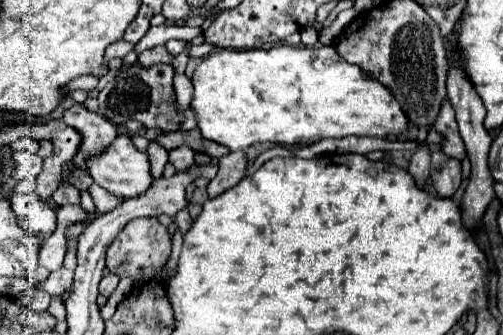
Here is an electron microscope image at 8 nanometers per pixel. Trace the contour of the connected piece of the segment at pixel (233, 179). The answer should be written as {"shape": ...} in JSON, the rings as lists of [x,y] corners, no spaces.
{"shape":[[[233,151],[233,153],[221,157],[219,159],[219,171],[217,171],[215,179],[211,179],[207,185],[209,197],[217,197],[223,191],[227,191],[229,187],[237,185],[245,177],[245,169],[247,169],[245,151]]]}

